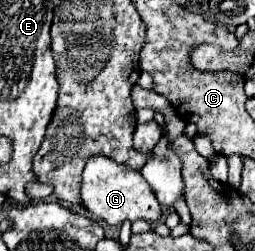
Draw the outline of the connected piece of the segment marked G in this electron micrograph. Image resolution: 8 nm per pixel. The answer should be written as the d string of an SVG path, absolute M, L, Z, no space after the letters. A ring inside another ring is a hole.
M93 155L87 161L85 171L83 171L81 199L83 199L83 207L91 215L101 217L109 225L119 225L123 221L137 221L137 219L155 223L163 215L161 205L159 205L153 189L143 179L143 175L139 171L123 167L103 155Z

